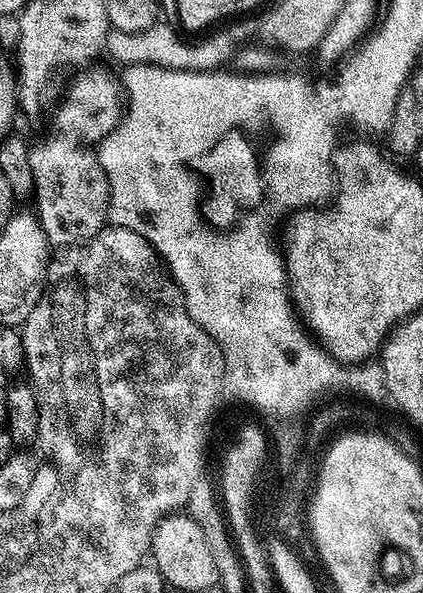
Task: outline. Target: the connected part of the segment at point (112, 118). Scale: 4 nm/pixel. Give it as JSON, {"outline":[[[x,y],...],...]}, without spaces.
{"outline":[[[88,74],[72,90],[70,100],[65,104],[64,110],[58,120],[58,132],[44,146],[35,145],[30,152],[32,164],[32,180],[34,193],[32,202],[35,202],[36,213],[40,224],[44,228],[44,236],[48,236],[51,247],[73,248],[83,246],[92,240],[108,225],[110,213],[110,185],[108,176],[100,164],[97,153],[90,150],[82,142],[97,144],[117,128],[118,121],[124,113],[124,98],[120,93],[120,86],[106,74]]]}

